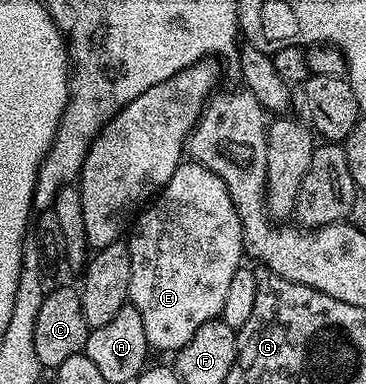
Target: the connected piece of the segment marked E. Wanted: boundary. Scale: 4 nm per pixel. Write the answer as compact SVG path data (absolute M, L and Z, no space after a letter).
M182 162L152 203L132 221L128 236L131 254L129 303L143 314L143 331L147 333L150 349L176 354L191 342L191 338L195 338L199 326L220 317L231 277L237 268L242 267L245 243L235 202L221 176L202 164Z

